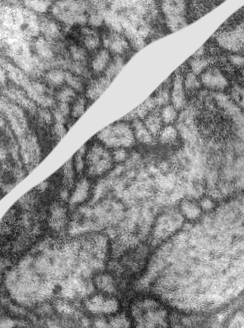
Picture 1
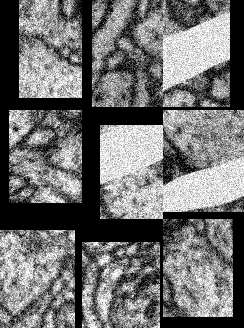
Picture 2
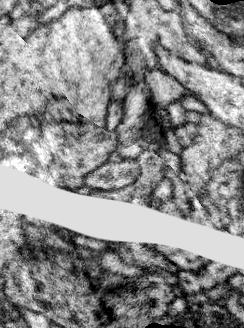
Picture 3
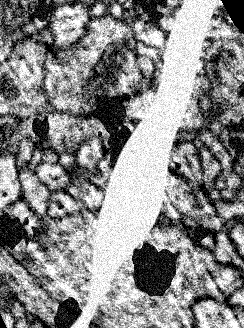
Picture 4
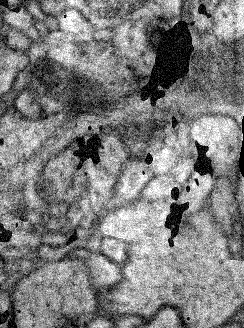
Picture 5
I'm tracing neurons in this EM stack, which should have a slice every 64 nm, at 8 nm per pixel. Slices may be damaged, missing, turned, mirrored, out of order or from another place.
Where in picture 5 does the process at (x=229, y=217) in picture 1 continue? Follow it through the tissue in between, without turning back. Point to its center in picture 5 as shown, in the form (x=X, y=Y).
(x=181, y=262)

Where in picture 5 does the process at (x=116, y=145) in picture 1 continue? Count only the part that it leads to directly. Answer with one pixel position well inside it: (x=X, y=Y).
(x=111, y=155)

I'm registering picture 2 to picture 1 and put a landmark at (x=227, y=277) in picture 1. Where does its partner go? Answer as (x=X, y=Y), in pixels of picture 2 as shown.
(x=184, y=124)

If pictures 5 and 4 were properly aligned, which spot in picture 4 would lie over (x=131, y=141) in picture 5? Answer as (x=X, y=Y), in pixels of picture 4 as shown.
(x=71, y=153)

